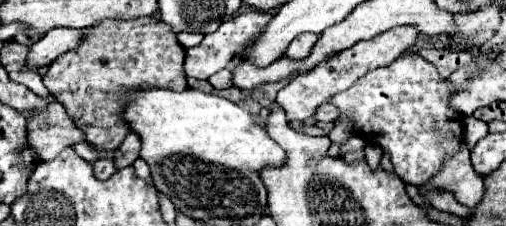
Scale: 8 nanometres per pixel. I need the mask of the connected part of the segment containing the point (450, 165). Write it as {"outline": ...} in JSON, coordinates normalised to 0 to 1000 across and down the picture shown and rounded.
{"outline":[[[915,633],[899,690],[879,699],[875,743],[868,743],[868,770],[852,788],[836,832],[828,832],[832,858],[856,850],[856,841],[883,841],[899,867],[899,885],[923,920],[939,920],[939,903],[955,876],[955,796],[951,779],[939,779],[939,752],[931,743],[929,668],[921,633]]]}

